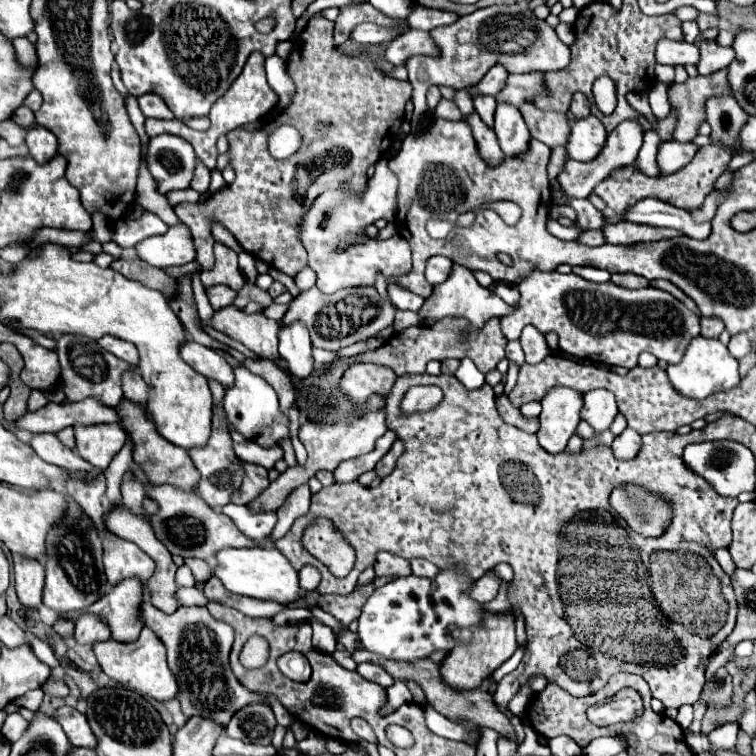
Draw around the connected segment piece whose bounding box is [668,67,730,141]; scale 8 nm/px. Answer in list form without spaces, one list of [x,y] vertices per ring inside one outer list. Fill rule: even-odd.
[[[728,67],[706,77],[698,75],[680,85],[669,86],[668,98],[672,109],[678,113],[674,141],[692,141],[698,135],[700,123],[706,121],[706,101],[714,95],[730,95]]]

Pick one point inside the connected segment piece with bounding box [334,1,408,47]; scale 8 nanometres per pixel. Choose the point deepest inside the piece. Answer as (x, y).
(351, 15)

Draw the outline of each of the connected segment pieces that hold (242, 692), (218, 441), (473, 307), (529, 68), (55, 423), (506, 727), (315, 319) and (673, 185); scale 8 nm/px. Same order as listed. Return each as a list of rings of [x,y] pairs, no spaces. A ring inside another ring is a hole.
[[[148,601],[142,605],[142,621],[152,627],[152,631],[162,639],[168,651],[168,665],[178,681],[178,701],[180,709],[190,717],[212,719],[214,723],[226,727],[232,715],[252,703],[270,705],[266,697],[248,691],[232,673],[228,663],[228,653],[234,643],[234,629],[218,619],[214,619],[206,607],[178,607],[176,613],[166,615],[152,609]]]
[[[208,381],[212,395],[214,395],[214,415],[212,415],[212,435],[208,439],[208,443],[204,447],[194,447],[192,451],[188,451],[188,455],[192,457],[194,467],[200,471],[200,481],[196,485],[196,493],[214,509],[214,507],[222,507],[224,503],[230,503],[230,495],[234,493],[234,489],[240,487],[240,481],[244,477],[242,467],[236,463],[238,457],[232,453],[232,439],[228,433],[228,419],[222,407],[222,399],[224,399],[224,387],[218,381]],[[222,475],[228,475],[228,479],[222,479]]]
[[[454,265],[452,277],[448,277],[448,281],[444,281],[444,285],[434,285],[432,297],[424,301],[424,305],[418,313],[423,319],[434,319],[434,321],[440,321],[444,317],[462,317],[462,319],[468,319],[474,329],[482,329],[488,319],[500,317],[504,313],[512,313],[512,307],[506,305],[490,289],[482,287],[468,269]]]
[[[492,5],[492,7],[484,7],[478,9],[470,15],[460,17],[456,23],[448,25],[448,27],[438,27],[432,31],[432,37],[436,41],[436,45],[440,47],[440,57],[432,59],[432,57],[412,57],[406,63],[408,75],[410,75],[410,83],[412,83],[412,100],[413,114],[410,120],[411,132],[415,133],[415,127],[420,128],[421,122],[425,123],[425,116],[431,113],[427,101],[426,91],[428,85],[448,85],[452,89],[468,89],[472,85],[476,85],[490,67],[494,65],[502,65],[508,73],[532,73],[532,71],[560,71],[570,63],[570,49],[568,45],[564,45],[554,29],[546,23],[540,21],[534,11],[528,9],[528,5]]]
[[[88,399],[72,405],[48,403],[44,409],[20,417],[16,427],[26,429],[30,433],[58,433],[74,425],[100,425],[116,421],[118,417],[114,409],[104,409],[104,405],[100,405],[98,401]]]
[[[366,653],[366,661],[374,661],[378,665],[382,665],[384,669],[388,669],[388,673],[392,673],[392,677],[396,677],[398,681],[408,681],[408,679],[414,679],[416,683],[422,685],[424,693],[426,693],[426,699],[428,699],[428,705],[432,705],[438,713],[450,717],[450,719],[456,719],[456,717],[464,717],[472,723],[478,723],[482,727],[490,727],[494,731],[498,731],[500,735],[508,737],[514,741],[514,731],[512,731],[512,725],[508,721],[506,715],[502,715],[498,711],[498,707],[494,705],[492,701],[492,695],[486,693],[486,691],[480,691],[480,689],[472,689],[472,691],[460,691],[460,689],[452,689],[450,685],[446,685],[440,677],[440,667],[436,663],[432,663],[430,659],[416,659],[416,661],[394,661],[394,659],[386,659],[386,657],[380,657],[380,655],[374,655],[374,653]]]
[[[312,287],[308,291],[302,291],[292,303],[288,313],[284,315],[282,323],[292,321],[304,321],[310,329],[310,339],[314,347],[338,351],[342,347],[348,347],[356,341],[374,337],[378,331],[390,327],[394,323],[394,305],[386,299],[382,299],[376,291],[376,287],[348,287],[340,289],[332,295],[322,293],[318,287]]]
[[[706,145],[706,147],[698,149],[694,159],[686,167],[682,167],[670,175],[664,175],[664,177],[648,177],[648,175],[636,171],[634,165],[624,165],[624,167],[614,169],[600,185],[594,187],[592,193],[602,197],[606,201],[608,209],[612,209],[616,213],[622,213],[624,209],[628,209],[630,205],[634,205],[636,201],[640,201],[644,197],[654,197],[654,199],[672,203],[682,209],[698,209],[704,203],[706,195],[712,191],[714,181],[726,171],[730,159],[732,159],[732,153],[728,153],[726,147]]]

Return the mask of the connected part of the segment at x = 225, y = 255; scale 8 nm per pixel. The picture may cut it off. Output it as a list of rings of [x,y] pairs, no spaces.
[[[222,243],[214,245],[214,255],[216,255],[214,267],[200,273],[200,279],[202,279],[204,287],[222,283],[222,285],[232,287],[234,291],[240,291],[246,281],[244,281],[244,275],[240,271],[240,267],[238,267],[238,255]]]

